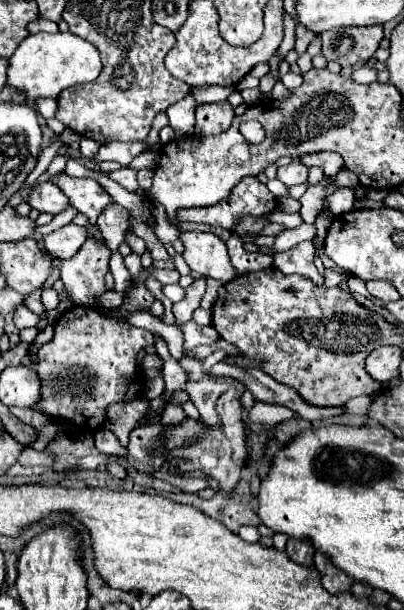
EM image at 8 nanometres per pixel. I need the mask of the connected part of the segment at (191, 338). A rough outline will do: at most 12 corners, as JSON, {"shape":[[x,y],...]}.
{"shape":[[184,322],[186,348],[210,344],[218,338],[212,326]]}

